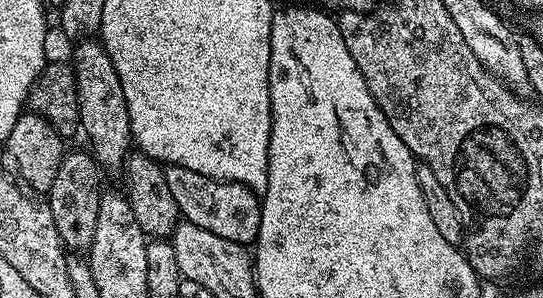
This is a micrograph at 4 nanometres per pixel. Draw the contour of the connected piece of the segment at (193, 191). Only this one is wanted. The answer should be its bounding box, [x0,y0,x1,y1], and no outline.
[165,164,262,246]

